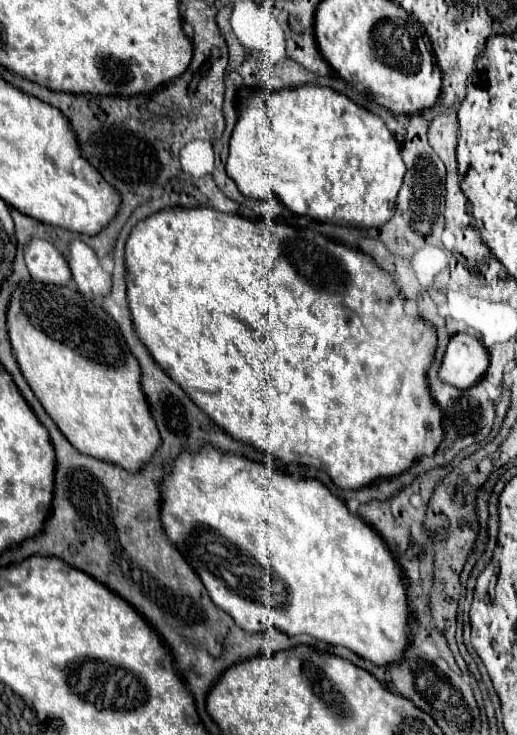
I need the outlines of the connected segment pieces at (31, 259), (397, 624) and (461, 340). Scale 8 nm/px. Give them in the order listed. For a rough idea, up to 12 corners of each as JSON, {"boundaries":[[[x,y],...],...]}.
{"boundaries":[[[32,239],[24,259],[32,279],[66,285],[68,261],[52,243]],[[214,447],[162,525],[244,631],[404,657],[390,547],[316,479]],[[468,333],[450,339],[440,379],[476,385],[490,365],[484,343]]]}

